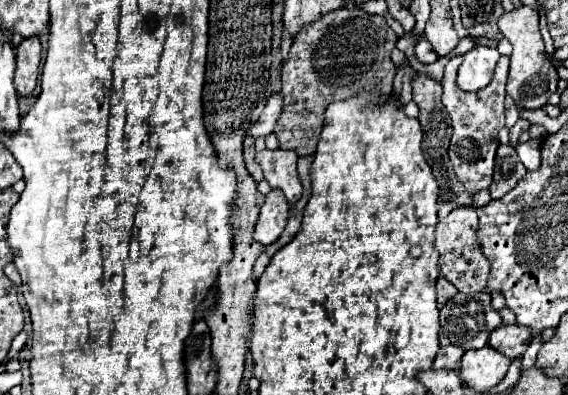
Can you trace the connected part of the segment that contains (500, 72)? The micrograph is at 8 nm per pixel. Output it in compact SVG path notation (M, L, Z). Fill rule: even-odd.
M455 55L449 59L445 65L445 75L443 75L443 105L447 113L451 115L451 145L449 145L449 159L453 163L453 171L457 179L465 185L467 193L479 193L481 189L489 189L493 181L493 165L495 165L495 151L499 147L497 133L505 127L505 109L503 109L503 99L505 99L505 87L509 72L509 57L501 56L497 69L494 71L493 79L487 87L477 91L477 93L465 93L457 87L455 77L457 69L463 62L462 55Z

